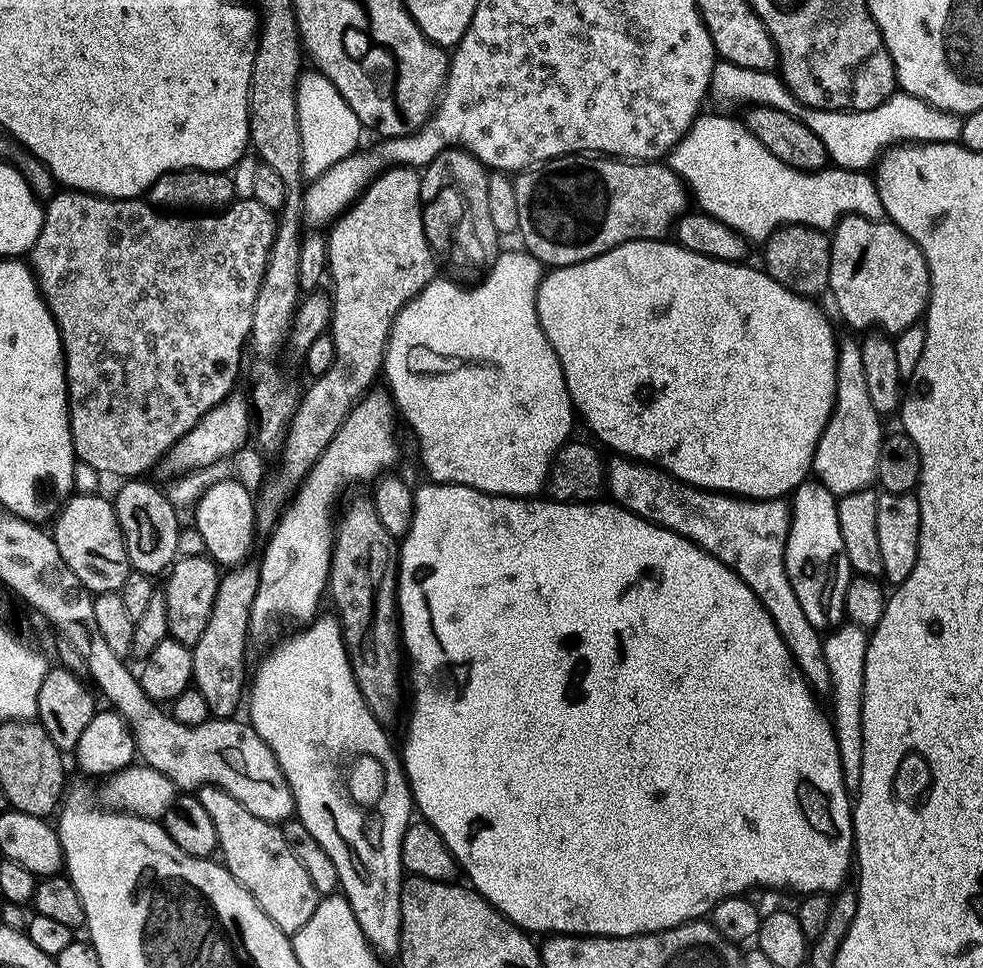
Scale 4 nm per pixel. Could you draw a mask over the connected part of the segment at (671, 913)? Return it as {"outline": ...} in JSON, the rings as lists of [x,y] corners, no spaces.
{"outline":[[[462,484],[428,487],[432,488],[424,488],[415,493],[412,524],[398,548],[398,619],[402,648],[410,661],[410,668],[412,664],[412,680],[416,683],[416,693],[412,696],[412,713],[408,716],[408,733],[404,736],[402,763],[419,815],[421,812],[424,815],[421,817],[430,826],[434,826],[434,830],[438,830],[444,845],[455,858],[459,871],[468,875],[467,883],[476,889],[479,896],[489,900],[511,924],[518,925],[529,934],[544,932],[543,934],[558,936],[646,936],[707,917],[715,904],[728,896],[747,893],[747,888],[793,888],[799,894],[835,894],[845,887],[844,879],[847,878],[848,871],[851,873],[854,868],[854,804],[842,778],[836,733],[832,730],[829,717],[820,713],[808,681],[794,667],[792,653],[784,644],[784,637],[776,629],[771,614],[764,609],[763,602],[752,593],[750,586],[746,586],[746,582],[738,578],[736,572],[727,568],[721,560],[714,559],[709,552],[703,552],[692,540],[612,502],[561,502],[559,499],[491,496],[488,492],[479,492]]]}

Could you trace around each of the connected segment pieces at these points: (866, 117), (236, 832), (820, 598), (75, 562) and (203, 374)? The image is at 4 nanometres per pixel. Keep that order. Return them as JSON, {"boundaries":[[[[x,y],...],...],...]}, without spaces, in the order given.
{"boundaries":[[[[901,95],[898,102],[888,99],[877,108],[868,111],[812,108],[802,105],[798,118],[809,126],[826,146],[829,159],[841,168],[867,171],[880,158],[884,149],[899,142],[953,143],[959,139],[963,121],[953,113],[946,113],[916,96]]],[[[214,784],[199,789],[198,798],[214,822],[218,852],[224,855],[222,863],[228,873],[256,899],[274,926],[289,934],[302,930],[310,914],[314,914],[318,894],[314,882],[310,882],[310,874],[306,874],[302,862],[294,858],[294,850],[290,850],[283,831],[269,820],[250,814],[246,806]]],[[[819,482],[804,483],[797,483],[790,496],[792,525],[784,547],[784,568],[788,572],[789,582],[794,586],[794,594],[798,594],[798,602],[806,618],[810,618],[810,622],[818,630],[832,630],[845,619],[844,599],[848,582],[854,573],[848,565],[848,555],[842,542],[842,530],[838,526],[837,497],[833,496],[832,491]]],[[[73,494],[64,501],[55,517],[54,539],[58,554],[78,574],[80,584],[93,594],[119,592],[130,570],[124,535],[118,526],[116,510],[111,499],[101,494]]],[[[60,190],[60,191],[57,191],[57,192],[56,192],[56,193],[55,193],[55,195],[54,195],[54,196],[53,196],[53,197],[52,197],[52,199],[51,199],[51,200],[49,200],[49,201],[47,201],[47,204],[46,204],[46,211],[45,211],[45,213],[44,213],[44,225],[43,225],[43,226],[42,226],[42,228],[41,228],[41,232],[40,232],[40,233],[39,233],[39,234],[38,234],[38,238],[37,238],[37,242],[36,242],[36,244],[35,244],[35,245],[33,245],[33,247],[32,247],[32,249],[31,249],[31,251],[30,251],[30,267],[31,267],[31,269],[32,269],[32,271],[33,271],[33,273],[34,273],[34,275],[35,275],[35,278],[36,278],[36,282],[37,282],[37,285],[38,285],[38,287],[39,287],[39,289],[40,289],[40,294],[41,294],[41,296],[43,296],[43,298],[44,298],[44,300],[45,300],[45,301],[46,301],[46,303],[47,303],[47,304],[48,304],[48,309],[49,309],[49,310],[51,310],[51,312],[52,312],[52,316],[53,316],[53,318],[55,318],[55,319],[56,319],[56,325],[57,325],[57,326],[58,326],[58,330],[59,330],[59,331],[60,331],[60,342],[61,342],[61,344],[63,344],[63,345],[64,345],[64,371],[65,371],[65,373],[66,373],[66,375],[67,375],[67,378],[68,378],[68,421],[69,421],[69,422],[70,422],[70,426],[71,426],[71,427],[72,427],[72,451],[73,451],[73,452],[75,452],[75,454],[76,454],[76,459],[77,459],[77,461],[79,461],[79,463],[81,463],[81,464],[85,464],[85,465],[86,465],[86,466],[90,466],[90,467],[91,467],[91,468],[93,468],[93,469],[94,469],[94,470],[95,470],[95,472],[98,472],[98,473],[101,473],[101,474],[103,474],[103,475],[104,475],[104,476],[105,476],[105,477],[108,477],[108,476],[120,476],[120,477],[119,477],[119,478],[140,478],[140,477],[143,477],[143,476],[144,476],[144,475],[145,475],[145,474],[146,474],[146,473],[148,473],[148,472],[150,472],[150,471],[151,471],[151,470],[152,470],[152,469],[153,469],[153,468],[154,468],[154,467],[155,467],[155,466],[156,466],[156,465],[157,465],[157,464],[159,464],[159,462],[160,462],[160,457],[162,457],[162,456],[165,456],[165,455],[166,455],[166,453],[167,453],[167,452],[169,452],[169,450],[171,450],[171,448],[173,448],[173,447],[174,447],[174,446],[175,446],[175,444],[177,444],[177,442],[178,442],[178,441],[179,441],[179,440],[181,440],[181,438],[183,438],[183,436],[184,436],[184,435],[186,435],[186,433],[188,433],[188,432],[189,432],[189,431],[190,431],[190,429],[192,429],[192,427],[193,427],[193,426],[195,426],[195,424],[197,424],[197,423],[198,423],[198,421],[200,421],[200,420],[201,420],[201,419],[202,419],[202,418],[203,418],[203,416],[205,416],[205,415],[206,415],[206,414],[207,414],[207,413],[208,413],[208,411],[209,411],[209,410],[211,410],[211,409],[212,409],[212,408],[213,408],[213,407],[214,407],[214,406],[218,406],[218,405],[219,405],[219,404],[220,404],[220,403],[221,403],[221,402],[223,402],[223,400],[226,400],[226,399],[229,399],[229,397],[231,397],[231,396],[232,396],[232,395],[233,395],[233,392],[232,392],[232,387],[234,387],[234,386],[235,386],[235,384],[236,384],[236,379],[238,379],[238,378],[239,378],[239,376],[240,376],[240,359],[242,359],[242,358],[243,358],[243,356],[244,356],[244,343],[245,343],[245,344],[246,344],[246,345],[247,345],[247,344],[248,344],[248,343],[249,343],[249,340],[250,340],[250,337],[251,337],[251,334],[252,334],[252,319],[253,319],[253,318],[254,318],[254,306],[255,306],[255,305],[256,305],[256,296],[257,296],[257,294],[258,294],[258,293],[259,293],[259,292],[260,292],[260,283],[261,283],[261,282],[262,282],[262,281],[264,281],[264,271],[265,271],[265,270],[266,270],[266,266],[267,266],[267,265],[268,265],[268,259],[269,259],[269,258],[270,258],[270,250],[271,250],[271,249],[272,249],[272,243],[273,243],[273,242],[275,242],[275,240],[276,240],[276,230],[277,230],[277,227],[278,227],[278,216],[277,216],[277,213],[275,213],[275,212],[271,212],[271,211],[270,211],[270,210],[266,210],[266,206],[262,206],[262,202],[258,202],[258,201],[257,201],[257,200],[254,200],[254,199],[239,199],[239,198],[236,198],[236,199],[233,199],[233,201],[232,201],[232,203],[231,203],[231,204],[229,204],[229,205],[227,205],[227,207],[225,207],[225,208],[224,208],[224,209],[223,209],[223,210],[220,210],[220,211],[217,211],[217,212],[216,212],[216,213],[215,213],[215,214],[206,214],[206,215],[210,215],[210,216],[176,216],[176,215],[180,215],[180,214],[165,214],[165,213],[164,213],[164,212],[163,212],[163,211],[160,211],[160,210],[157,210],[157,209],[155,209],[155,208],[153,208],[153,207],[152,207],[152,205],[151,205],[151,204],[149,204],[149,203],[147,203],[147,202],[145,202],[145,201],[144,201],[144,200],[143,200],[143,199],[140,199],[140,198],[135,198],[135,199],[108,199],[108,198],[107,198],[107,196],[99,196],[99,195],[93,195],[93,194],[92,194],[92,193],[91,193],[91,192],[82,192],[82,191],[73,191],[73,190]]]]}

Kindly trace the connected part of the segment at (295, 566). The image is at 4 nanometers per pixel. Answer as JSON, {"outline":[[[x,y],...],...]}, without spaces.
{"outline":[[[369,390],[356,401],[350,414],[342,422],[342,426],[332,441],[324,447],[314,467],[304,477],[294,499],[280,513],[279,521],[267,537],[268,545],[264,548],[264,557],[258,560],[260,581],[258,594],[252,603],[251,627],[264,628],[276,616],[301,616],[304,622],[311,621],[317,615],[316,607],[320,599],[325,599],[328,586],[328,568],[332,564],[332,545],[334,543],[334,516],[332,520],[332,503],[336,495],[347,484],[360,484],[363,480],[375,481],[381,474],[387,473],[388,468],[396,460],[396,420],[398,409],[392,403],[387,391]]]}

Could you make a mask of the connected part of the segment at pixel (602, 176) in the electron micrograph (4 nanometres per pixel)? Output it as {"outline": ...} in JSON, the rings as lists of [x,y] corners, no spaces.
{"outline":[[[569,154],[545,163],[542,170],[519,173],[514,183],[517,196],[515,227],[520,228],[523,247],[533,260],[539,260],[541,265],[552,268],[580,264],[583,260],[601,256],[603,252],[631,240],[667,237],[674,221],[685,211],[685,185],[679,175],[673,169],[671,172],[664,162],[633,162],[603,154]]]}

